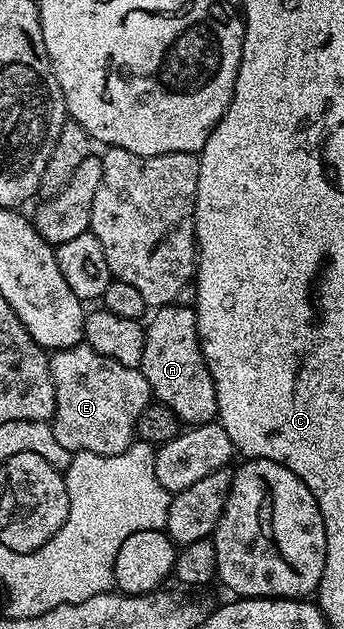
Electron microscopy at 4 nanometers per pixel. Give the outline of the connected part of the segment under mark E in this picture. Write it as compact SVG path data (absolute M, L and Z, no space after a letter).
M73 343L69 349L55 350L49 356L48 366L54 383L54 399L56 410L50 422L54 431L54 439L62 443L68 452L75 455L80 452L96 452L102 456L116 456L127 451L134 442L136 424L153 400L152 388L139 369L122 367L122 363L114 363L114 359L106 359L106 355L98 355L87 343Z

